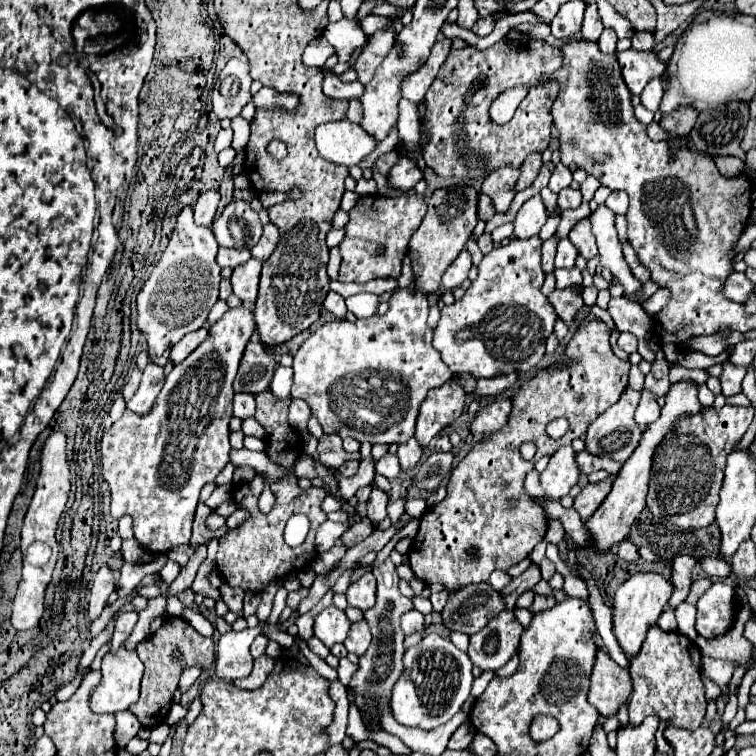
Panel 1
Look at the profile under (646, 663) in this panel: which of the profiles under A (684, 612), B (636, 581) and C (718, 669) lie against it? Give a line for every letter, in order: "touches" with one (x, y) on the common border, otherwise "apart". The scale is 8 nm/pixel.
A: touches (686, 636)
B: touches (643, 641)
C: touches (701, 665)

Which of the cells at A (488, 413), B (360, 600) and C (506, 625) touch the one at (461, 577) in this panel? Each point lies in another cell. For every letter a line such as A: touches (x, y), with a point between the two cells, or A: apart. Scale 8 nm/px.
A: touches (505, 425)
B: apart
C: apart

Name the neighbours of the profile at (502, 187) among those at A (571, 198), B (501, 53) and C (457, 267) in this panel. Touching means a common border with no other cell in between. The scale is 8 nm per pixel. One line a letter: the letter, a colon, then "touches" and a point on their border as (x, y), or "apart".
A: apart
B: touches (503, 165)
C: apart

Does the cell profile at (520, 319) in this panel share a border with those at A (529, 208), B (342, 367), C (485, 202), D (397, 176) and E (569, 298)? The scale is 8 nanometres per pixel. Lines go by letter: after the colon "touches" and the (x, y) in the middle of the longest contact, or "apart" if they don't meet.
A: touches (526, 238)
B: touches (440, 355)
C: apart
D: apart
E: touches (553, 306)

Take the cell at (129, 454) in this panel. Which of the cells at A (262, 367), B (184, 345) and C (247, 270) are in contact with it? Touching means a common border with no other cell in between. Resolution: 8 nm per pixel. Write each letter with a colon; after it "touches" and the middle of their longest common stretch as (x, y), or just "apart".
A: touches (239, 364)
B: touches (196, 348)
C: touches (247, 307)

